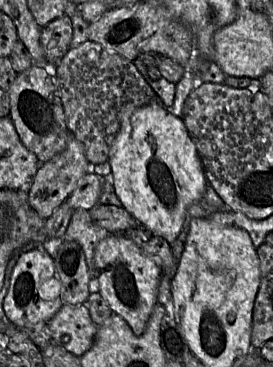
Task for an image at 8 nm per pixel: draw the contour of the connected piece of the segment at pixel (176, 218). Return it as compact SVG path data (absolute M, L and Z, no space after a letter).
M150 103L135 109L128 118L122 120L119 131L111 146L108 162L111 166L113 186L122 206L136 219L138 224L146 226L153 232L154 235L158 235L164 238L169 244L172 244L181 232L186 218L186 210L191 204L204 198L204 192L208 183L196 146L184 124L183 119L173 115L161 103Z

